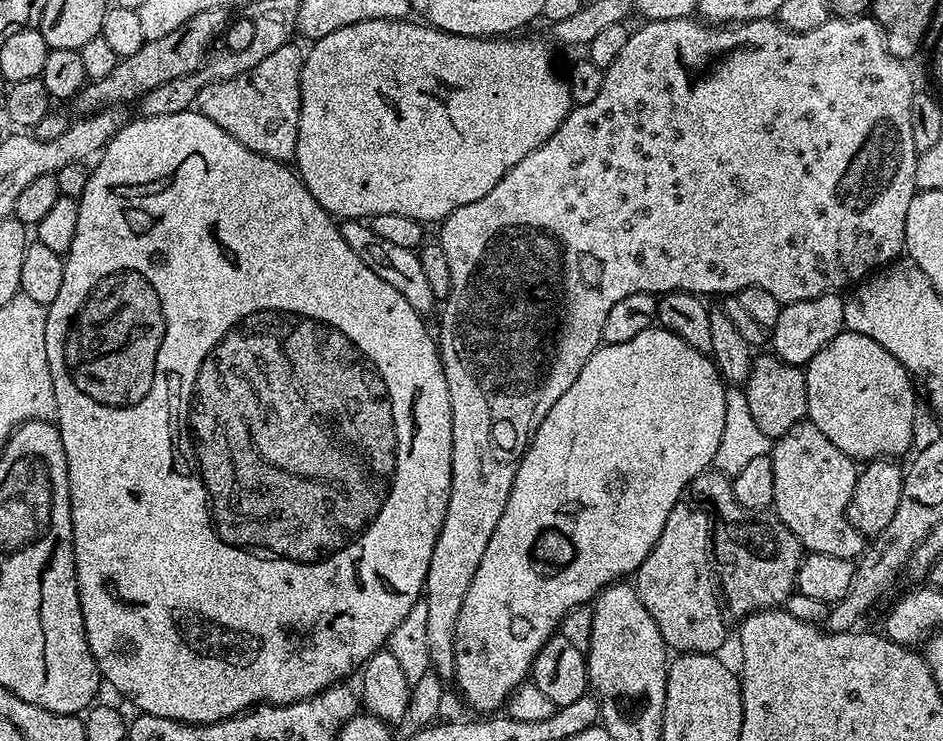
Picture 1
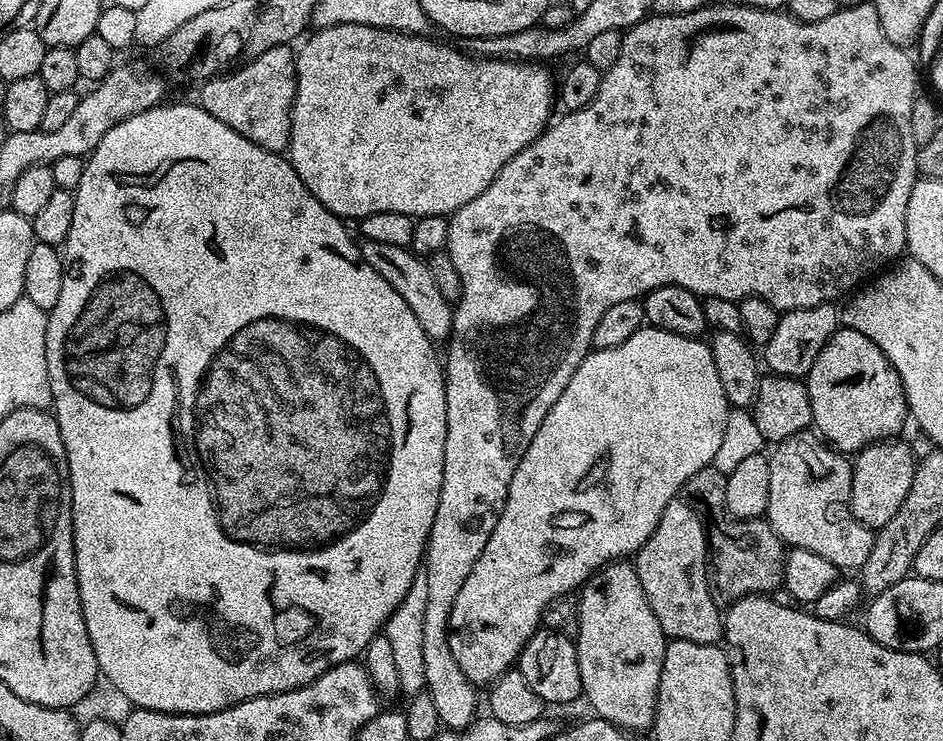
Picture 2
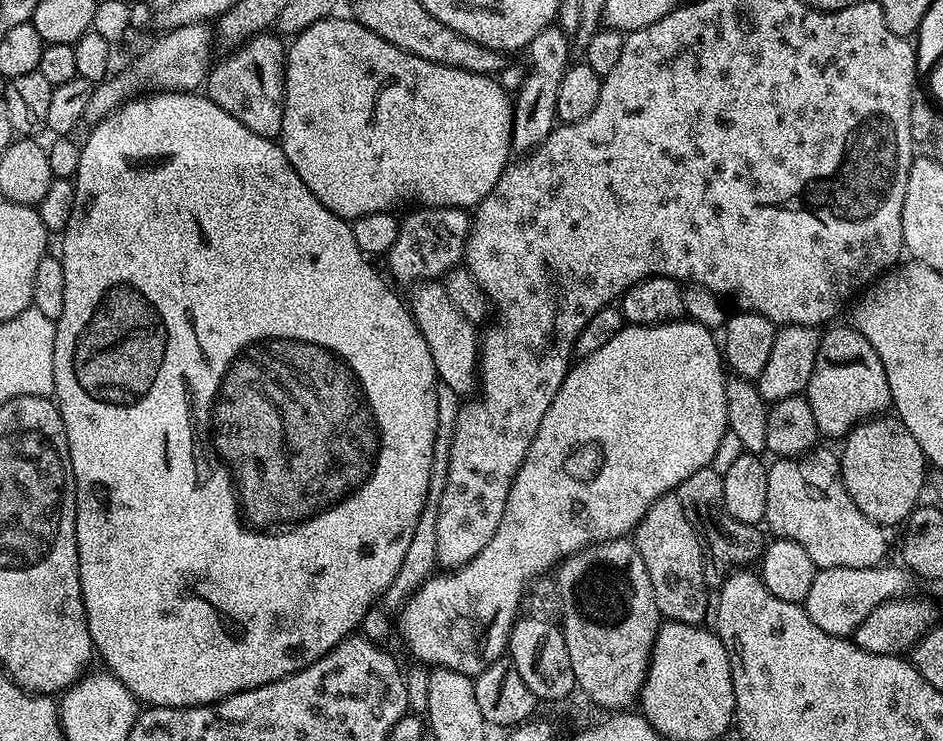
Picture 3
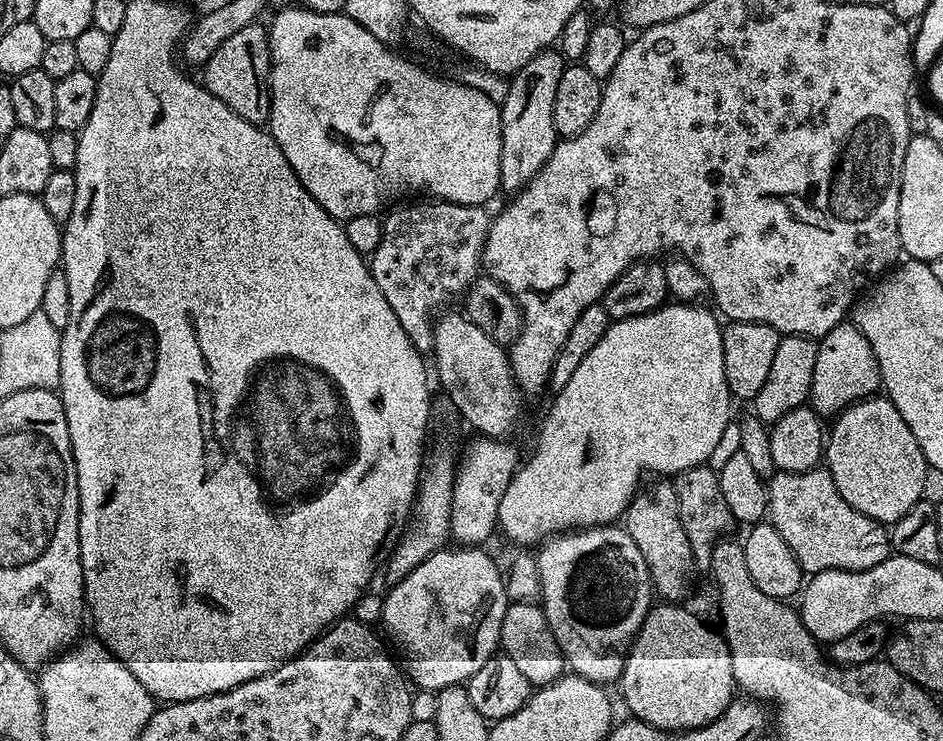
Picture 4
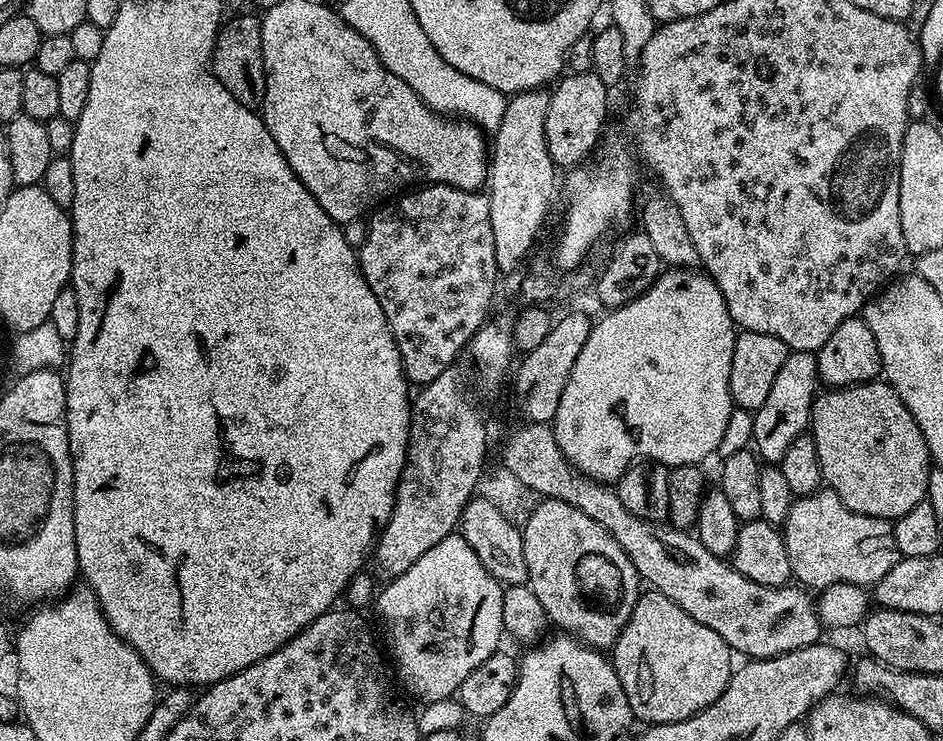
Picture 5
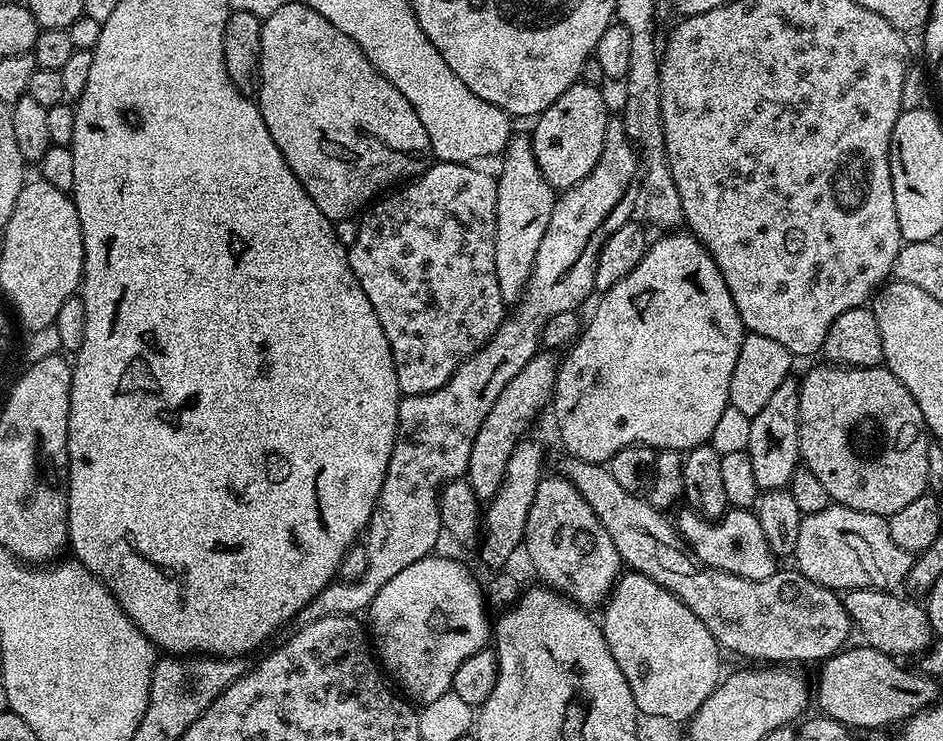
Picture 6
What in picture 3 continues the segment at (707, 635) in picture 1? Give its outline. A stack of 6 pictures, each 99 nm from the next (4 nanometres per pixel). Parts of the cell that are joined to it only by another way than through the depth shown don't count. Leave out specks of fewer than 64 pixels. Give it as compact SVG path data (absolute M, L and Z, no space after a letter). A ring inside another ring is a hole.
M675 494L659 496L659 498L657 498L657 500L655 500L655 502L650 506L650 510L646 510L646 514L642 518L642 522L638 522L638 526L636 527L634 543L638 550L638 554L642 554L642 562L646 562L646 574L650 574L650 586L652 587L652 593L654 594L654 602L658 606L661 617L663 617L665 621L673 620L679 624L703 625L705 623L704 615L706 615L707 612L709 615L710 612L710 596L708 600L708 592L704 589L704 556L706 560L706 552L702 547L701 533L692 527L691 522L686 518L686 510L682 510L682 502L678 502L678 498Z

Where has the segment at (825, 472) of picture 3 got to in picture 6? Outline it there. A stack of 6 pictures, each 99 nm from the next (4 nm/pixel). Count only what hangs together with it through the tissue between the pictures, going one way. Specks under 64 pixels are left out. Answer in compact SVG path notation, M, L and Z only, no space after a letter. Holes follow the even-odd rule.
M832 502L826 510L818 510L818 514L801 519L794 563L803 576L818 582L823 588L896 590L899 584L901 587L907 581L914 556L902 550L902 546L897 546L894 538L890 538L885 517Z

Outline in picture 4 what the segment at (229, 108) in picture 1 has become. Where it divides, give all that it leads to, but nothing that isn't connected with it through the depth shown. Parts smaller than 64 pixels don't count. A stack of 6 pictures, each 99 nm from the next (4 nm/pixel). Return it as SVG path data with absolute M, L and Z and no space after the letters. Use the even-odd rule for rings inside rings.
M257 22L242 26L238 34L230 34L214 54L202 65L202 83L214 98L226 102L234 114L246 118L251 124L267 125L272 105L272 49L268 46L268 28Z

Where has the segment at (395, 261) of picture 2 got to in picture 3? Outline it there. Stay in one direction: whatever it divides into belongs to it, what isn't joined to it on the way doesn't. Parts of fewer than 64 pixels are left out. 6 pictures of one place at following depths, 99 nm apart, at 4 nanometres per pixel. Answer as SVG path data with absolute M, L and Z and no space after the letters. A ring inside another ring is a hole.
M420 282L411 289L411 292L410 311L422 338L426 338L426 346L430 346L430 358L436 367L438 379L446 382L446 386L450 386L454 394L461 398L467 397L469 395L467 392L471 388L473 391L478 384L480 345L477 325L471 324L462 314L462 310L457 310L454 302L450 302L443 283Z

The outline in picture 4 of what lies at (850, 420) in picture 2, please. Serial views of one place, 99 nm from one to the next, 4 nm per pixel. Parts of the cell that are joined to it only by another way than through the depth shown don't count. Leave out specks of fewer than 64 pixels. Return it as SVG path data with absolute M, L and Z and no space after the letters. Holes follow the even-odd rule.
M851 322L839 324L834 326L834 330L819 337L810 404L821 417L835 417L849 404L854 404L858 400L867 400L880 387L880 371L878 362L874 358L874 350L870 350L870 342L862 338L855 324Z

